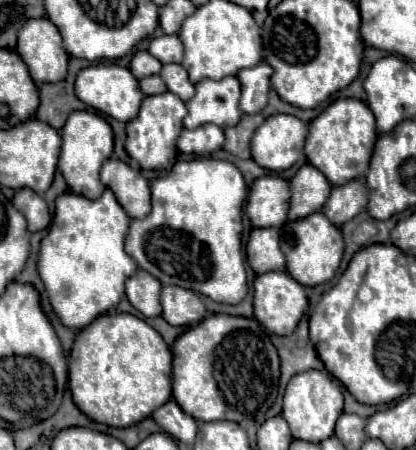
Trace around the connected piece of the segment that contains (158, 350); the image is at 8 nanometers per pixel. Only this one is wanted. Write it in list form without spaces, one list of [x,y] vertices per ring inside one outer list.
[[[116,312],[98,316],[88,328],[76,334],[72,346],[72,364],[68,360],[68,380],[76,406],[92,420],[108,426],[126,428],[148,418],[160,404],[166,404],[172,397],[172,352],[164,338],[142,318]]]

